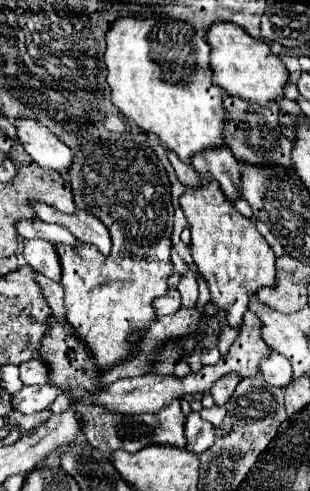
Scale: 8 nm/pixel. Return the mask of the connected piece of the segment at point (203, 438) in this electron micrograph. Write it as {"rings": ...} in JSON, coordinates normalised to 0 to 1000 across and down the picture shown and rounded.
{"rings":[[[616,839],[597,855],[597,892],[603,892],[603,916],[648,925],[655,916],[694,904],[694,872],[687,864],[648,855],[635,839]]]}

